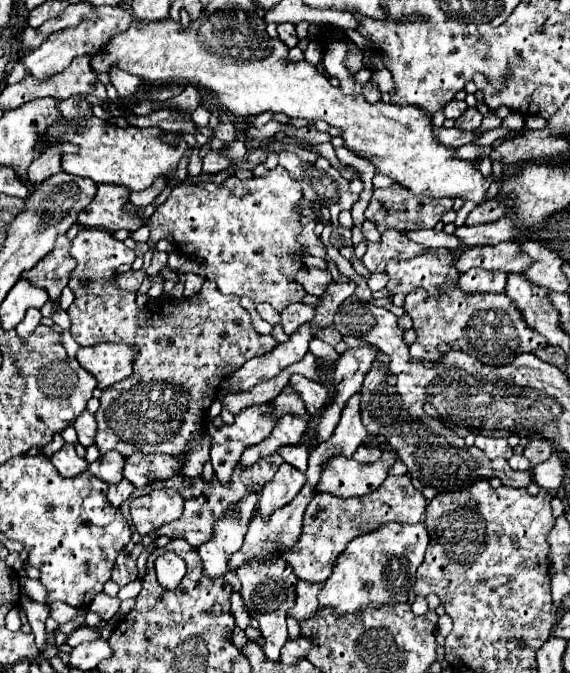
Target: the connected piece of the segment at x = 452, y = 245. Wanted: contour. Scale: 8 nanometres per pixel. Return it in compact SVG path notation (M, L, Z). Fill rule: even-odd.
M417 229L417 231L407 231L405 233L411 241L425 245L427 249L459 249L461 243L459 239L455 239L455 235L447 235L443 231L435 231L435 229Z

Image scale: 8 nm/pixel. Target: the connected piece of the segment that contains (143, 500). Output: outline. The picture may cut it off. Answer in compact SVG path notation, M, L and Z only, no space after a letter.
M153 489L131 501L131 521L139 535L149 535L183 513L183 497L175 489Z

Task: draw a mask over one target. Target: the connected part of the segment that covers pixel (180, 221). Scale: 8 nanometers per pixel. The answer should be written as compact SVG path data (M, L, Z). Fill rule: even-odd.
M275 167L263 177L251 177L249 181L241 181L237 177L229 179L223 187L215 187L209 181L201 181L197 185L183 183L175 187L169 195L169 199L157 207L157 211L149 217L149 245L155 245L161 237L171 237L179 251L193 259L199 257L207 265L207 279L217 283L217 289L223 295L235 293L239 297L249 297L253 303L269 303L275 311L283 311L287 305L297 303L303 299L305 291L299 287L299 283L291 283L291 275L299 271L303 265L299 257L295 255L301 251L301 245L297 243L297 235L303 229L299 219L301 213L295 209L301 201L301 187L295 183L295 179L289 177L289 173L283 167Z

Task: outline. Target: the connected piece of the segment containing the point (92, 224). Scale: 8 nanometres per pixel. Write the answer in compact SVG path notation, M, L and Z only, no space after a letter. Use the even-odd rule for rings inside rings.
M97 185L93 201L81 211L77 223L89 229L107 229L107 231L137 231L143 227L143 219L135 211L125 211L129 203L131 189L121 185Z

